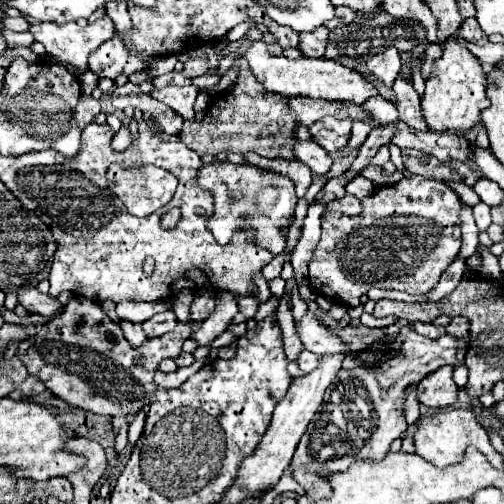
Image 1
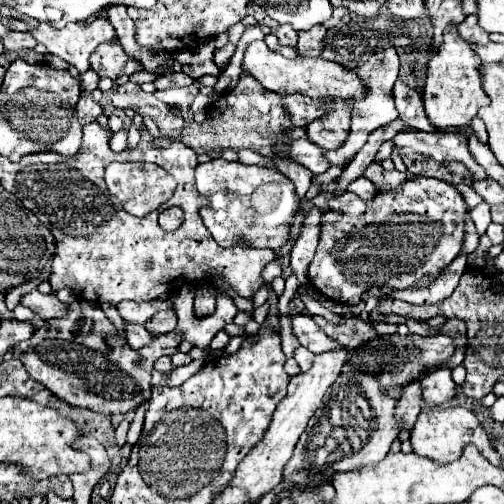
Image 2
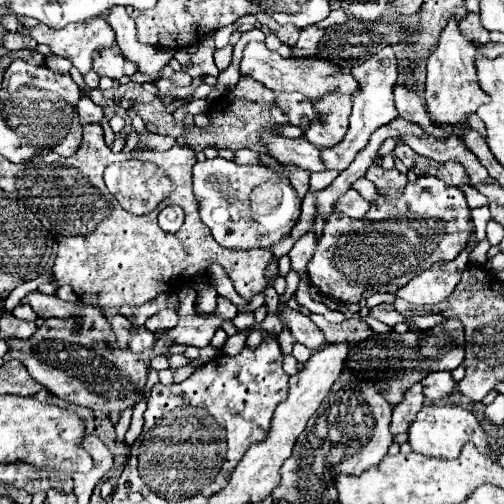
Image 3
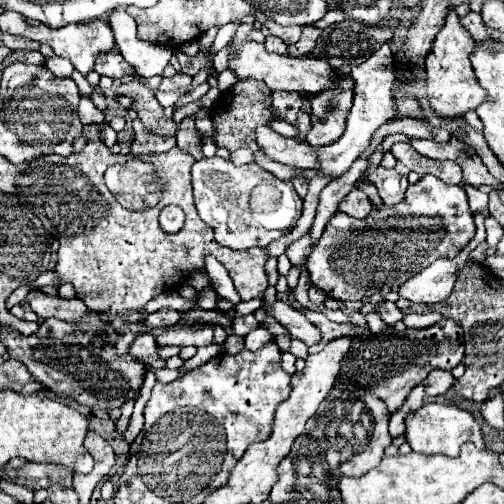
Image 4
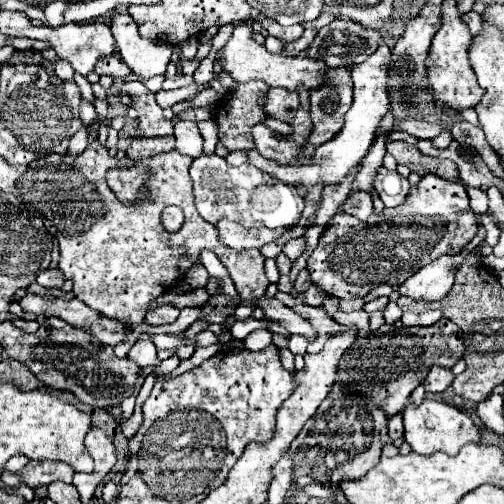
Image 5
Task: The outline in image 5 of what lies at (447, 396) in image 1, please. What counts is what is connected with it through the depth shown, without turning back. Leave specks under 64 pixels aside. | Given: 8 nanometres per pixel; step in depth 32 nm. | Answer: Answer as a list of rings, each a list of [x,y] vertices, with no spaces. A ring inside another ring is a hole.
[[[432,366],[426,380],[424,380],[424,386],[426,386],[426,392],[428,394],[436,394],[436,392],[444,392],[454,380],[454,374],[450,368],[446,366]]]

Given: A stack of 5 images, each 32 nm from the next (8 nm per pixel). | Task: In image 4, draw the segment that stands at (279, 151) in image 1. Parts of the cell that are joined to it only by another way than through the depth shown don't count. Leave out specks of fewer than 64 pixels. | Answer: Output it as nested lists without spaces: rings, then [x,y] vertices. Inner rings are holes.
[[[246,80],[246,82],[236,82],[232,90],[228,90],[226,94],[222,94],[214,106],[210,108],[212,114],[212,122],[216,128],[216,144],[224,146],[228,150],[238,150],[238,148],[250,148],[250,150],[258,150],[256,140],[254,140],[254,128],[260,124],[268,124],[268,120],[276,118],[268,106],[270,102],[262,102],[262,94],[270,96],[270,90],[266,88],[266,84],[260,84],[256,80]]]

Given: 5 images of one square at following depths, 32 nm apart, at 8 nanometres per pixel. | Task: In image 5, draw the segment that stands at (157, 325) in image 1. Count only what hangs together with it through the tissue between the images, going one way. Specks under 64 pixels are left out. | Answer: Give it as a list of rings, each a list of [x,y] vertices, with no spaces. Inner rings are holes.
[[[166,302],[156,308],[150,308],[146,312],[146,322],[148,324],[170,324],[178,318],[178,314],[180,314],[180,308],[174,306],[172,302]]]

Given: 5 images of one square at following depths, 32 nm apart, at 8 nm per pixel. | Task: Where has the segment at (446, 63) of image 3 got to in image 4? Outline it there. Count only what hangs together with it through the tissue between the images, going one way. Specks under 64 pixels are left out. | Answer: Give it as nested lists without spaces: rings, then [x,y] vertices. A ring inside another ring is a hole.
[[[450,8],[440,34],[434,40],[434,48],[426,56],[426,72],[428,72],[426,96],[430,98],[430,106],[434,108],[434,112],[444,118],[462,116],[464,112],[474,110],[476,106],[480,106],[486,100],[486,92],[484,92],[484,88],[480,88],[480,84],[472,72],[472,64],[470,64],[472,50],[474,50],[472,36],[462,26],[456,10]]]

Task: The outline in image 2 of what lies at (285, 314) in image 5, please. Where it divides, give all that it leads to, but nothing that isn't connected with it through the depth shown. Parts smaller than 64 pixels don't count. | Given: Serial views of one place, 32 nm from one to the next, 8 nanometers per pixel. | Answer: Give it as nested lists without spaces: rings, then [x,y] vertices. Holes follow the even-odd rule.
[[[290,314],[290,322],[292,322],[292,330],[294,330],[294,336],[298,338],[298,342],[314,354],[340,346],[336,340],[330,340],[308,314]]]

